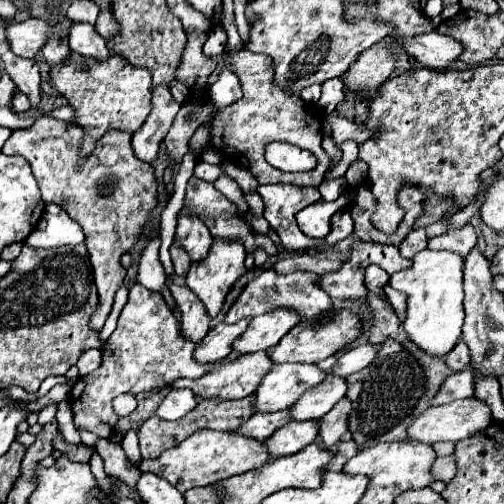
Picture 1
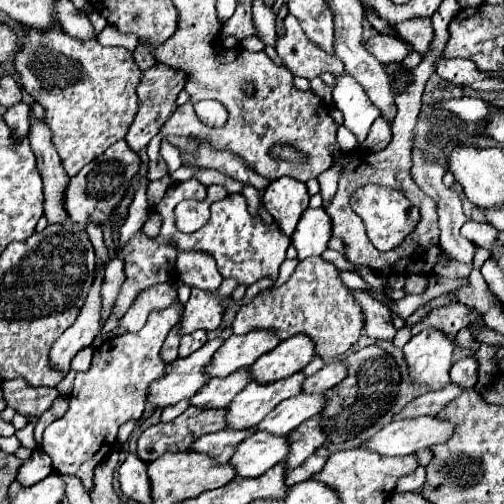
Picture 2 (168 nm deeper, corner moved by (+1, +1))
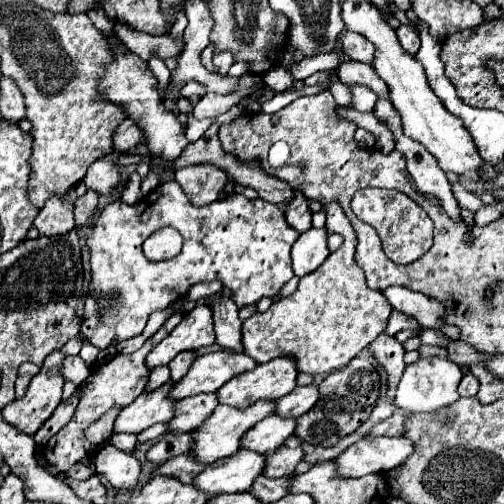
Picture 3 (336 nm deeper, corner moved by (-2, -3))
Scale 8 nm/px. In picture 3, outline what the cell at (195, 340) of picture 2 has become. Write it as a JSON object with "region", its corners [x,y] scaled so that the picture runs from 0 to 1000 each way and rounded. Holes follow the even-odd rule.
{"region":[[[361,696],[357,704],[349,704],[349,708],[333,720],[333,728],[337,728],[337,752],[345,752],[345,756],[361,752],[361,748],[373,740],[373,732],[377,732],[377,724],[385,720],[389,708],[393,708],[389,696]]]}

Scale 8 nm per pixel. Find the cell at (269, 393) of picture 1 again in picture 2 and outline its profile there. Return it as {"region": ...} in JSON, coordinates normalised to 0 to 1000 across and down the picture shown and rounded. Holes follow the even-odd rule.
{"region":[[[601,736],[577,744],[573,752],[558,752],[550,760],[518,764],[494,760],[446,812],[446,831],[454,851],[498,851],[506,847],[530,819],[538,819],[550,800],[593,784],[597,760],[605,756]]]}

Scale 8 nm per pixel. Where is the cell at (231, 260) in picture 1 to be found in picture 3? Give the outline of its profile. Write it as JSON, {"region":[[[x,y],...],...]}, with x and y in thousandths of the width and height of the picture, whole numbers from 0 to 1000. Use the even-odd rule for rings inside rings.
{"region":[[[389,605],[365,625],[345,657],[290,708],[294,728],[337,720],[357,696],[397,692],[425,681],[425,641],[413,605]]]}

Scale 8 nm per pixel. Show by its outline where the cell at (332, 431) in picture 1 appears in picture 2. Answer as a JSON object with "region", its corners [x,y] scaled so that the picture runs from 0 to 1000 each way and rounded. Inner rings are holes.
{"region":[[[625,823],[601,835],[589,851],[569,863],[573,875],[573,903],[565,911],[569,927],[593,927],[629,887],[645,879],[645,863],[637,855],[637,827]]]}

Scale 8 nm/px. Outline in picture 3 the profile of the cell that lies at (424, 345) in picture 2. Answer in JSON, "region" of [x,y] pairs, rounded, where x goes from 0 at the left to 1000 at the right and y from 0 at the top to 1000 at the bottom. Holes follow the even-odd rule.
{"region":[[[833,708],[825,720],[806,724],[790,772],[786,772],[786,804],[806,819],[829,819],[829,815],[869,815],[893,800],[901,800],[913,784],[905,776],[909,760],[917,752],[913,728],[881,708]]]}

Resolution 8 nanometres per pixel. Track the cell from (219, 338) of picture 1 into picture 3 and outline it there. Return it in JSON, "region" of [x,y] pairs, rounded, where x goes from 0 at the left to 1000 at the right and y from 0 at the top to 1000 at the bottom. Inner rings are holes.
{"region":[[[333,756],[317,764],[306,776],[282,780],[262,804],[238,815],[230,839],[226,839],[226,859],[278,859],[306,839],[329,839],[341,831],[345,812],[353,796],[337,788],[337,776],[349,760]]]}

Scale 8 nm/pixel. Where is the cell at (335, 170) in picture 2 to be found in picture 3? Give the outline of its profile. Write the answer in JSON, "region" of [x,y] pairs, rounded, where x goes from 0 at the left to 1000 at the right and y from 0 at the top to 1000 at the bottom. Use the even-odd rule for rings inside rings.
{"region":[[[671,399],[647,407],[647,454],[683,466],[679,490],[651,506],[627,538],[603,546],[575,589],[548,597],[532,617],[504,621],[480,641],[484,700],[512,720],[583,704],[591,712],[591,736],[619,744],[655,740],[694,720],[694,712],[766,653],[778,609],[758,577],[742,577],[726,565],[718,534],[702,522],[702,458]]]}

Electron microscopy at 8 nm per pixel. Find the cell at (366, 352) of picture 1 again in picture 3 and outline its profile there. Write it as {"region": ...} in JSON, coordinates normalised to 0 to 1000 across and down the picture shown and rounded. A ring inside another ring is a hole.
{"region":[[[603,764],[603,768],[587,768],[575,784],[552,792],[552,819],[560,819],[563,827],[595,827],[607,815],[615,815],[615,808],[623,808],[623,800],[631,796],[635,772],[631,764]]]}

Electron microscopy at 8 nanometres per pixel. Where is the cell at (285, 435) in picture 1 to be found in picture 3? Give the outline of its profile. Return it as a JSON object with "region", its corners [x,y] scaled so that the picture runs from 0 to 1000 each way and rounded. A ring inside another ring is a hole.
{"region":[[[480,887],[472,899],[413,923],[393,942],[385,962],[417,982],[492,974],[504,950],[512,950],[524,938],[524,927],[528,903]]]}

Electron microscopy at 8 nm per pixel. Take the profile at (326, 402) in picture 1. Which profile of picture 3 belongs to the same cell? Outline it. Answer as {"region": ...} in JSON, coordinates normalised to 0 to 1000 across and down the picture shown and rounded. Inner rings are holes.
{"region":[[[536,823],[508,839],[480,871],[480,887],[504,891],[512,899],[540,899],[583,859],[587,827],[563,823]]]}

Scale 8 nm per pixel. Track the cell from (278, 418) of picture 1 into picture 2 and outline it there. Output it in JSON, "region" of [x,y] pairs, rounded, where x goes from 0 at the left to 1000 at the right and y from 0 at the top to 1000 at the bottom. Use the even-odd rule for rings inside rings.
{"region":[[[442,851],[435,859],[415,859],[395,867],[387,879],[379,879],[383,887],[375,887],[387,899],[407,899],[419,903],[419,911],[427,911],[435,923],[450,919],[466,895],[466,887],[494,867],[498,859],[506,859],[506,851],[486,851],[486,855],[458,855],[458,851]]]}

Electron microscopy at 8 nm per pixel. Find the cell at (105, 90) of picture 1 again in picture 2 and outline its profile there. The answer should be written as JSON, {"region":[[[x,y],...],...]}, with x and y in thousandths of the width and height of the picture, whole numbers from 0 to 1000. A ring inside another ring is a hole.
{"region":[[[50,54],[50,62],[54,62],[54,69],[50,69],[50,77],[46,77],[38,101],[34,101],[30,113],[26,113],[26,137],[30,137],[30,141],[38,145],[38,153],[42,153],[42,173],[46,173],[77,208],[85,208],[85,216],[89,216],[85,240],[93,240],[93,252],[97,252],[101,264],[105,264],[105,284],[109,284],[109,296],[113,296],[113,304],[117,304],[117,312],[121,312],[121,327],[125,327],[129,343],[133,343],[137,351],[145,351],[161,331],[169,331],[177,319],[185,319],[188,312],[196,312],[216,288],[224,288],[228,280],[236,280],[236,276],[248,272],[252,252],[260,248],[260,240],[264,240],[264,232],[268,232],[268,224],[272,224],[272,185],[268,185],[268,173],[276,169],[280,137],[272,133],[264,109],[260,109],[252,97],[244,97],[244,93],[204,93],[204,89],[196,89],[196,81],[192,81],[188,73],[173,77],[173,81],[161,81],[161,77],[149,77],[149,73],[133,69],[133,65],[121,62],[121,58],[117,58],[117,62],[77,62],[77,58],[69,58],[69,54]]]}

